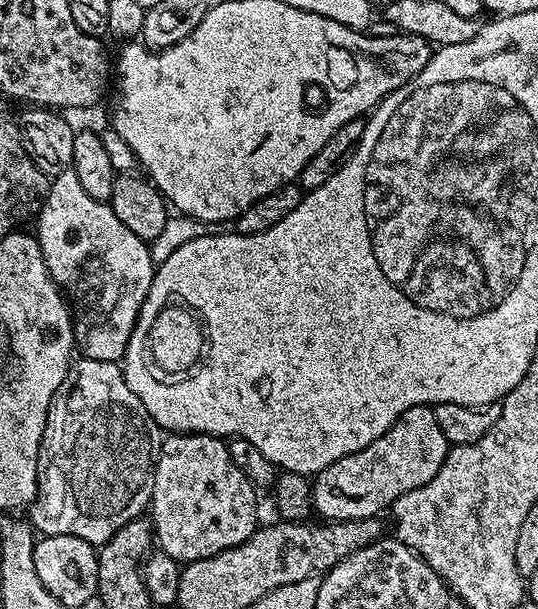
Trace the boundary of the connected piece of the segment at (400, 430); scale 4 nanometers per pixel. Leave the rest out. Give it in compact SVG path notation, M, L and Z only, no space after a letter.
M430 405L414 406L401 415L373 444L353 452L320 474L314 475L311 501L320 519L333 522L348 522L382 515L405 492L429 484L441 468L449 449L445 432L437 425L437 416Z

